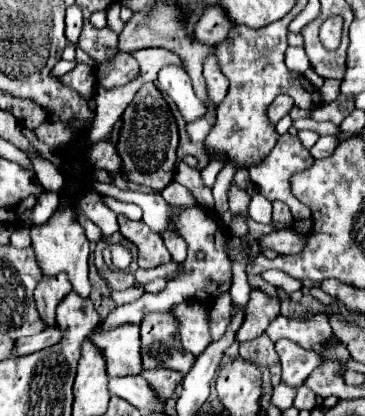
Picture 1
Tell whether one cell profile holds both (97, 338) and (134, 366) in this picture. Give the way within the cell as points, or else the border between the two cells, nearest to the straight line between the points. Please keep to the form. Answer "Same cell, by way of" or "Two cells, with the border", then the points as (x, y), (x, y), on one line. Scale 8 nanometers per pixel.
Same cell, by way of (117, 349)

